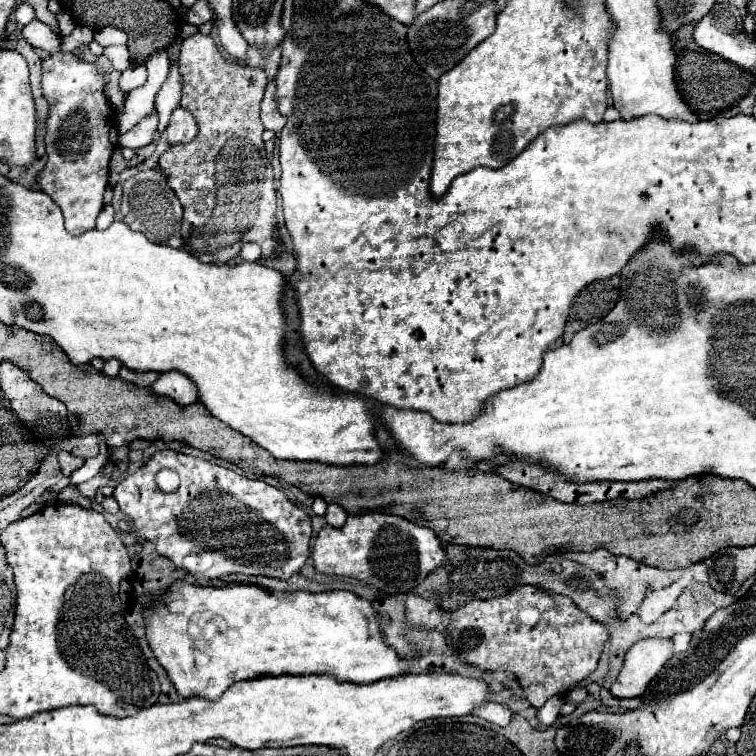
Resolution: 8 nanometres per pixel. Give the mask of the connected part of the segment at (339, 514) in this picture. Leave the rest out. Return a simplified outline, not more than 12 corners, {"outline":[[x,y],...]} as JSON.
{"outline":[[328,504],[326,522],[342,526],[346,522],[346,510],[336,504]]}

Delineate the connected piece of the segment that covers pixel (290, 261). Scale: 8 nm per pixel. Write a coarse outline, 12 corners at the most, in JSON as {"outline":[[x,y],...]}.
{"outline":[[286,252],[280,258],[260,258],[260,264],[290,278],[296,260]]}

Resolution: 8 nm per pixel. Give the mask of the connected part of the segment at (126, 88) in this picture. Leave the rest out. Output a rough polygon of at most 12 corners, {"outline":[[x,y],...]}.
{"outline":[[132,64],[120,74],[122,92],[146,82],[146,66]]}

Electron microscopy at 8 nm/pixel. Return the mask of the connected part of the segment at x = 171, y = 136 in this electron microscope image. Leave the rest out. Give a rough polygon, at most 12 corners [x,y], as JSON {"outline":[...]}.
{"outline":[[176,108],[168,124],[168,142],[192,142],[198,124]]}

